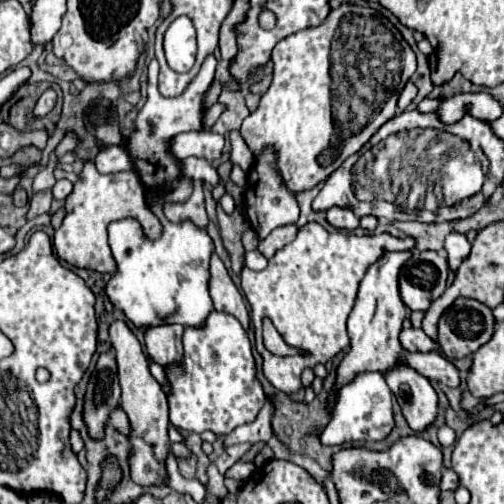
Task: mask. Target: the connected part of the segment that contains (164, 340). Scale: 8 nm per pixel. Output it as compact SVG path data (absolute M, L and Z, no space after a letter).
M149 325L145 327L145 345L147 353L159 363L159 365L169 365L173 361L181 361L181 333L183 325Z

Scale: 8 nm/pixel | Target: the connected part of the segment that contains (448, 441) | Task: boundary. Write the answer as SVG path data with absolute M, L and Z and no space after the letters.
M446 425L442 426L438 430L437 436L438 436L438 440L441 444L441 446L443 446L443 447L453 445L456 441L456 438L457 438L455 431Z

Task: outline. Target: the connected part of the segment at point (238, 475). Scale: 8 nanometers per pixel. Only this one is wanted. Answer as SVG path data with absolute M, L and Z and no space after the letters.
M239 461L239 463L235 463L225 475L241 481L241 479L247 479L251 473L253 473L253 465L251 465L251 463L243 463L243 461Z

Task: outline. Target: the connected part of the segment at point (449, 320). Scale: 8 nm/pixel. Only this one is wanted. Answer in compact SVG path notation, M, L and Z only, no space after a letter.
M459 297L439 321L439 345L447 359L463 359L475 353L493 335L491 309L479 301Z

